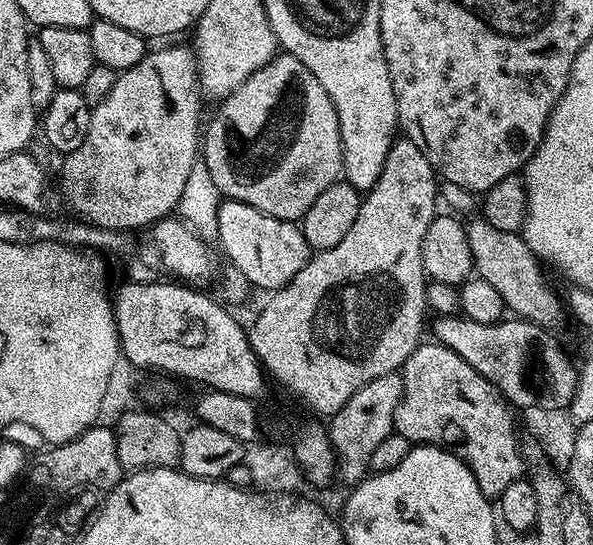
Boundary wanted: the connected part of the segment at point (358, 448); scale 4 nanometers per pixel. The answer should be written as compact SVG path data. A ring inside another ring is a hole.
M389 372L360 386L360 390L340 406L338 413L329 417L328 431L334 447L336 476L343 485L353 486L366 479L371 471L370 455L394 432L394 415L401 397L402 377L398 372Z

